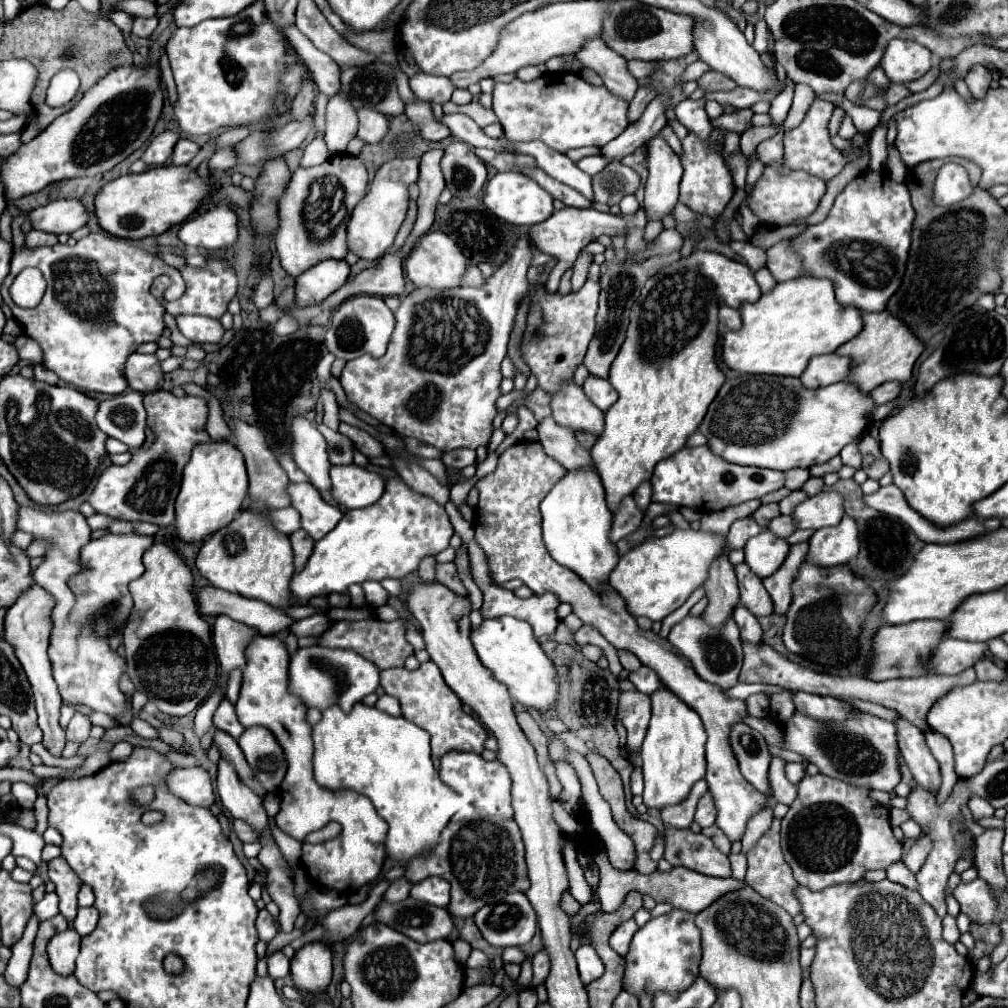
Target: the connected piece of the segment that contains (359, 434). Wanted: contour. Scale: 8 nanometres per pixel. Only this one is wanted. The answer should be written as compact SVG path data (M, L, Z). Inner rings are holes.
M345 422L339 424L339 432L343 436L347 436L365 456L383 456L385 450L383 450L383 444L379 440L375 440L369 432L361 430L361 428L355 428L355 426L349 426Z

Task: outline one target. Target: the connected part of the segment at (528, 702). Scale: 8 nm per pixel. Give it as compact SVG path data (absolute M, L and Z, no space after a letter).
M513 616L483 620L481 626L471 630L471 642L483 666L493 674L495 680L507 686L513 700L517 700L525 708L537 708L537 710L553 706L553 700L557 696L553 662L545 656L543 648L535 640L533 630L529 628L527 622L521 622Z

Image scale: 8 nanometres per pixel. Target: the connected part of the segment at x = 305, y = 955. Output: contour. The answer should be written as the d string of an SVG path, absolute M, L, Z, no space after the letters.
M313 942L297 950L291 960L291 980L297 990L321 994L333 978L331 950L323 942Z

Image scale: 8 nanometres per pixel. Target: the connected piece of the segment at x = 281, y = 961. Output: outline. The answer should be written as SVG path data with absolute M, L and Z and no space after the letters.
M275 952L275 954L267 960L267 968L269 968L269 976L273 976L273 980L285 978L285 976L289 974L289 960L285 958L283 952Z

